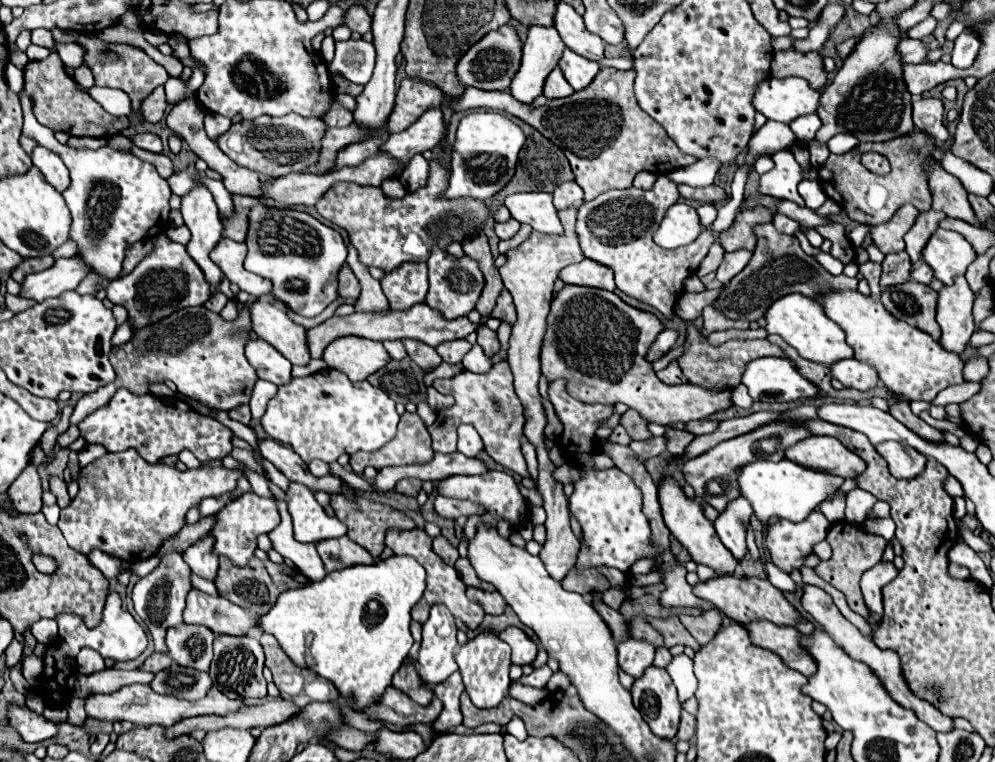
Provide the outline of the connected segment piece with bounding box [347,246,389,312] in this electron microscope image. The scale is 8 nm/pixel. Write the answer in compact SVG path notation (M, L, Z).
M349 246L349 256L347 256L347 264L353 270L353 274L359 280L361 286L361 294L355 300L355 312L387 312L389 310L389 302L381 290L379 280L375 280L369 272L367 266L359 264L357 252L353 246Z

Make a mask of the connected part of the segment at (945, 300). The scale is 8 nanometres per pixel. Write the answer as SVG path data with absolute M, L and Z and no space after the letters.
M963 276L953 286L939 290L937 320L943 330L941 346L955 354L963 354L972 334L977 330L972 314L974 294Z

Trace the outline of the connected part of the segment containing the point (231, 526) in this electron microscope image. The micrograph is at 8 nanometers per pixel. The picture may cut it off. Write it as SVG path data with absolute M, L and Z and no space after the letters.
M245 492L233 498L223 510L215 514L215 524L211 528L211 534L215 538L213 554L225 556L237 566L245 566L253 558L253 552L257 550L257 536L269 534L277 524L279 524L279 512L275 502L271 498L257 496L255 492Z

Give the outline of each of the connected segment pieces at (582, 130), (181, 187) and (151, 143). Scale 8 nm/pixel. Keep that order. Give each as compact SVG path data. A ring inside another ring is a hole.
M603 68L585 90L555 100L545 98L541 94L531 104L515 100L511 92L487 92L467 86L465 92L453 100L451 108L455 112L473 108L503 110L531 124L565 152L573 168L575 182L585 192L585 200L593 200L611 188L629 188L633 184L635 174L641 170L649 170L661 176L695 162L695 158L683 154L675 146L675 142L667 136L665 128L661 128L651 116L647 116L647 112L643 112L635 104L633 80L633 70L621 72L615 68Z
M191 164L191 166L185 168L181 174L173 174L167 182L169 182L173 194L183 196L183 194L187 194L187 192L191 190L191 186L193 186L193 178L195 178L195 176L197 176L197 170L195 170L195 166Z
M145 132L145 134L135 134L133 138L131 138L131 142L135 144L135 146L139 146L139 148L143 148L143 150L149 150L149 152L161 152L161 138L157 136L157 134L149 134L149 132Z

